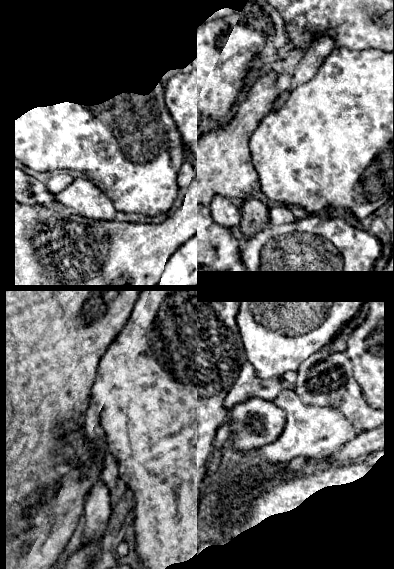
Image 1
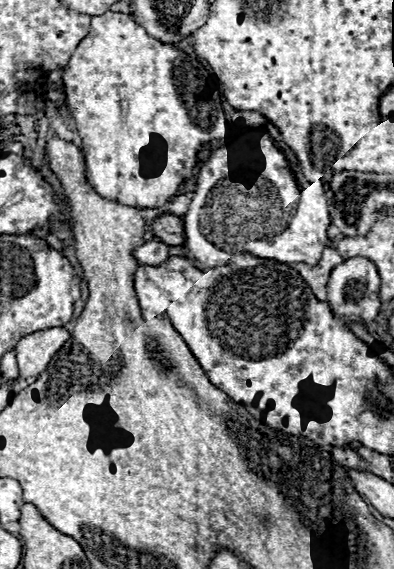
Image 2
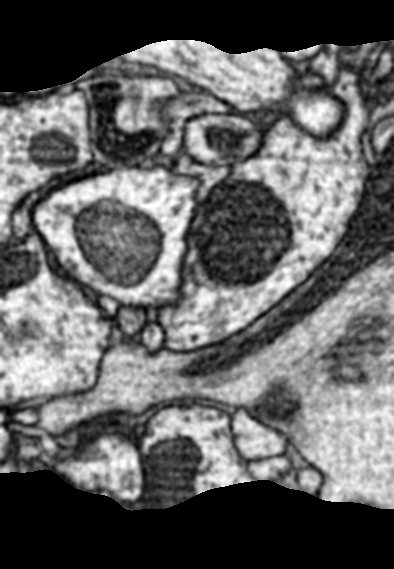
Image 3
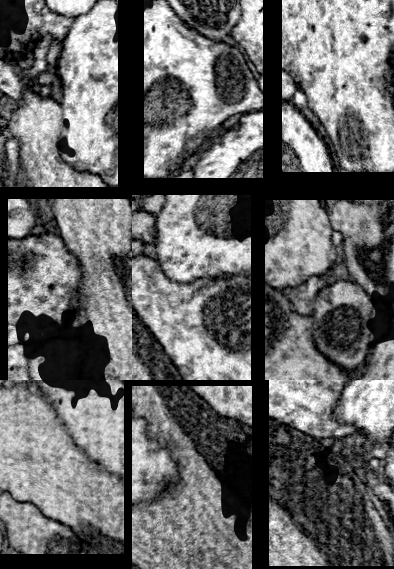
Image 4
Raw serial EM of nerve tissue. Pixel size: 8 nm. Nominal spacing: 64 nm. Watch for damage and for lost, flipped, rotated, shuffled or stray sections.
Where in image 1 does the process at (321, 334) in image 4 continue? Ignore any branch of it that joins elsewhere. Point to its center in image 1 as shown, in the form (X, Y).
(257, 422)

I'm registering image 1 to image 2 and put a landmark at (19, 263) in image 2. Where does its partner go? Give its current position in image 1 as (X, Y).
(154, 143)

